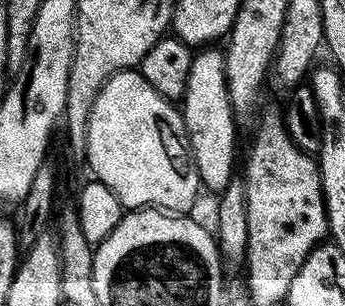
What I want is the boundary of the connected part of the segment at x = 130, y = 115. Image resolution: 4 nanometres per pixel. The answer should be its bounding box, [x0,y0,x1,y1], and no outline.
[85,71,203,215]

